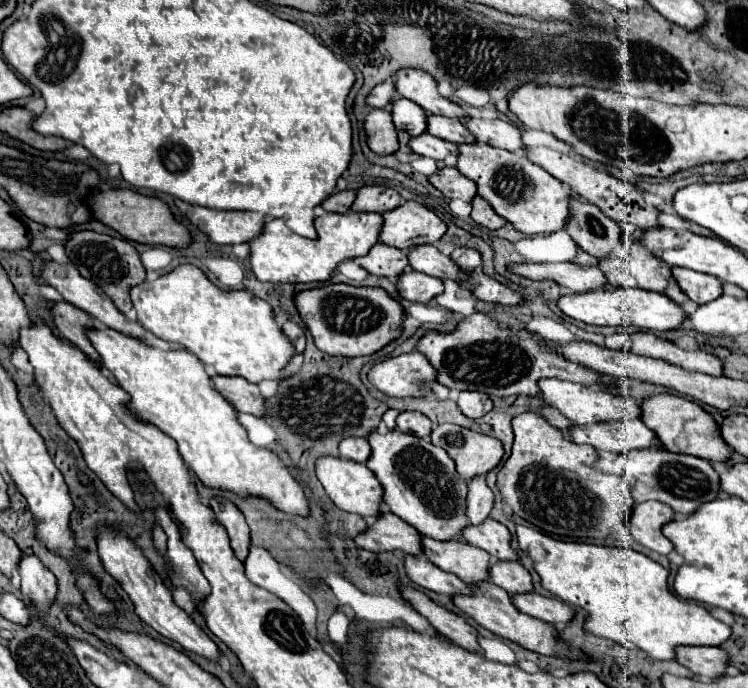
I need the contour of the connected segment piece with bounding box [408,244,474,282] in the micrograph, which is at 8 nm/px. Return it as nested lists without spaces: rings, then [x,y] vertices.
[[[420,246],[420,248],[410,248],[408,252],[408,262],[414,270],[436,276],[440,280],[472,280],[474,274],[470,272],[460,272],[460,268],[450,260],[450,256],[444,256],[436,246]]]

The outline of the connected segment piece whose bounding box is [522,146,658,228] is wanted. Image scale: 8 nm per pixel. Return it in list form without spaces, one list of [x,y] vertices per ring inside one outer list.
[[[524,146],[522,154],[526,154],[530,160],[534,160],[534,164],[540,164],[540,168],[544,168],[548,174],[556,176],[556,180],[560,180],[562,184],[568,184],[574,190],[574,194],[578,194],[580,198],[598,206],[606,216],[610,216],[614,220],[624,220],[624,222],[636,224],[640,228],[650,228],[652,224],[658,226],[658,210],[650,204],[646,204],[642,192],[638,192],[632,184],[618,180],[602,170],[596,170],[590,164],[584,164],[580,158],[560,154],[546,146]]]

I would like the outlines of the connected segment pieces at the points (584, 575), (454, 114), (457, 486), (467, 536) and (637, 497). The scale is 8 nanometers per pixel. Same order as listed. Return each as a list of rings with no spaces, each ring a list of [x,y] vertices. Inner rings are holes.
[[[516,526],[516,536],[518,536],[520,550],[532,558],[532,566],[538,572],[542,586],[558,600],[574,608],[586,610],[584,630],[592,636],[608,638],[624,646],[628,644],[638,646],[654,660],[674,660],[674,648],[680,644],[718,646],[730,638],[730,626],[716,620],[702,604],[672,596],[668,588],[668,570],[640,552],[634,552],[628,548],[616,548],[616,546],[562,542],[528,526]]]
[[[418,68],[396,70],[394,86],[402,98],[416,102],[426,112],[442,114],[442,116],[450,116],[450,118],[464,118],[466,116],[466,112],[458,104],[454,104],[438,94],[436,80],[432,76],[428,76],[424,70],[418,70]]]
[[[398,428],[386,434],[370,432],[368,442],[372,454],[366,466],[376,474],[380,484],[384,484],[386,508],[404,522],[412,524],[424,536],[436,540],[460,538],[460,530],[468,524],[464,510],[468,488],[446,450],[412,434],[404,434]]]
[[[484,520],[484,524],[478,526],[468,524],[468,528],[462,532],[462,538],[468,544],[486,550],[494,560],[518,560],[516,552],[510,548],[508,528],[496,520]]]
[[[662,446],[632,450],[626,454],[600,452],[596,468],[618,476],[618,464],[622,464],[620,478],[630,486],[634,502],[658,500],[658,502],[668,504],[676,514],[692,514],[694,510],[698,510],[698,506],[714,500],[720,492],[718,474],[714,472],[714,468],[708,460],[688,456],[688,454],[674,454],[674,452],[664,450]],[[612,462],[614,462],[614,466],[612,466]]]

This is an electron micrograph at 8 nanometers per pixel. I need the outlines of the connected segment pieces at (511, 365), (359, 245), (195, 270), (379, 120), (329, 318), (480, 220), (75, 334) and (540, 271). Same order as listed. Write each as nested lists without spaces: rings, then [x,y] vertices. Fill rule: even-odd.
[[[484,314],[466,316],[452,332],[428,330],[416,344],[416,350],[436,368],[436,382],[450,390],[478,390],[490,396],[534,396],[538,394],[538,378],[560,378],[584,386],[596,386],[598,374],[572,364],[552,350],[540,346],[540,338],[526,330],[496,328],[496,320]]]
[[[324,212],[314,220],[318,238],[308,240],[288,230],[284,220],[270,220],[262,232],[248,242],[250,268],[262,282],[326,282],[336,266],[346,258],[366,256],[378,242],[382,216],[376,212]]]
[[[180,264],[172,272],[160,276],[154,282],[142,282],[130,288],[132,304],[138,312],[138,322],[156,334],[158,338],[180,344],[188,352],[196,354],[198,360],[214,374],[222,376],[242,376],[248,382],[260,380],[278,380],[282,376],[282,368],[294,356],[294,348],[282,330],[276,326],[272,316],[272,306],[248,290],[222,290],[194,264]]]
[[[372,110],[364,120],[364,132],[372,152],[384,156],[398,150],[398,136],[388,110]]]
[[[326,284],[294,294],[294,304],[316,348],[330,356],[368,356],[400,336],[404,310],[382,288]]]
[[[476,196],[472,200],[472,220],[476,224],[488,228],[488,230],[498,230],[498,228],[502,228],[506,224],[506,220],[502,216],[498,216],[494,212],[494,208],[486,200],[482,200],[480,196]]]
[[[52,302],[50,312],[52,312],[52,320],[54,320],[56,328],[60,330],[62,338],[70,340],[84,354],[88,354],[90,358],[98,360],[96,350],[92,348],[92,344],[88,342],[88,338],[84,334],[86,326],[94,326],[94,322],[90,320],[90,316],[84,310],[72,306],[70,302]]]
[[[522,262],[522,264],[508,264],[508,272],[530,278],[530,280],[552,280],[558,286],[572,290],[572,292],[588,292],[588,290],[598,290],[606,286],[604,274],[594,268],[594,266],[580,266],[574,262],[542,262],[542,264],[532,264],[532,262]]]

